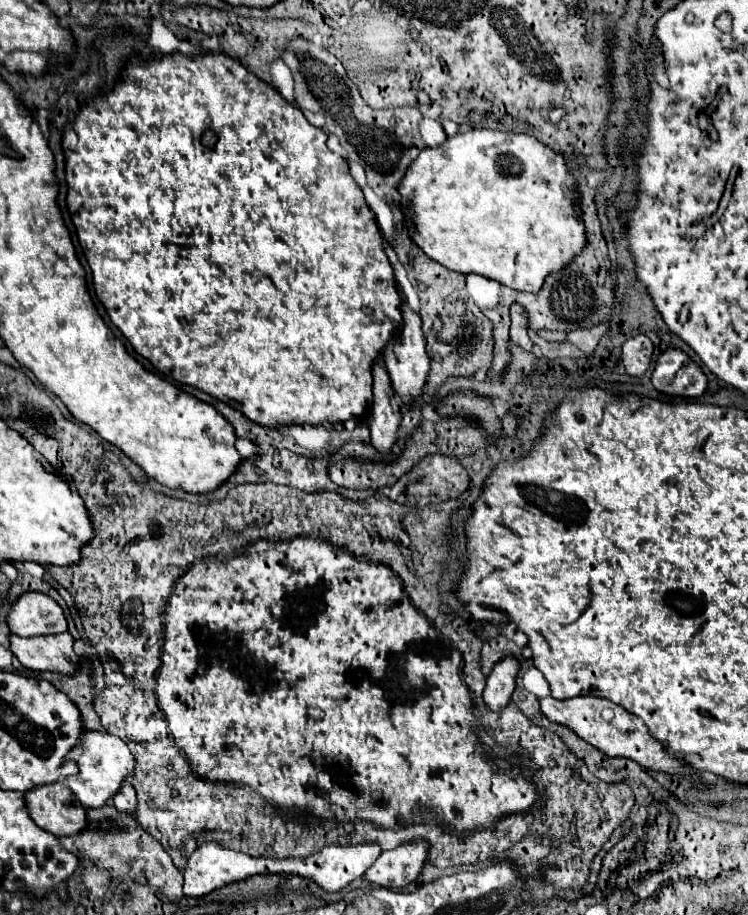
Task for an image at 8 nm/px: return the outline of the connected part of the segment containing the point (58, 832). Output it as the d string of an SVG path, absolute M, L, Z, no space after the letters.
M63 782L39 786L31 792L27 792L25 800L27 800L27 808L31 812L33 822L37 826L41 826L43 830L55 834L57 838L75 836L75 834L83 832L83 828L87 828L87 808L83 808L83 804L79 804L79 800L75 800L75 796L71 796L71 790Z

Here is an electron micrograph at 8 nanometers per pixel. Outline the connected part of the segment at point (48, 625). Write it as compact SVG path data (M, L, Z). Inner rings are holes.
M39 592L23 594L11 608L7 622L11 632L23 638L67 632L67 620L61 606Z

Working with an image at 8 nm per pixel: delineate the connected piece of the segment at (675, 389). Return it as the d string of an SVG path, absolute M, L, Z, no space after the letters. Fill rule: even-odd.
M675 348L659 356L651 382L659 392L681 398L699 398L707 388L707 376L685 352Z

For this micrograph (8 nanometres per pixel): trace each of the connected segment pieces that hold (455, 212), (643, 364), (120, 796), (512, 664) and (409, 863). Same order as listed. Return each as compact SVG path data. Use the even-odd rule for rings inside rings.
M467 128L465 132L447 138L445 144L437 146L437 148L425 148L415 162L411 164L411 168L407 170L405 178L399 184L399 192L401 196L411 196L411 210L413 210L413 222L415 222L415 234L411 234L411 238L415 240L415 244L435 262L443 264L449 270L455 270L459 274L479 274L491 280L501 282L503 286L509 286L513 290L521 290L521 292L539 292L539 288L543 286L543 280L551 274L551 272L559 272L559 268L565 268L571 260L575 260L575 256L579 256L579 252L583 252L583 248L587 246L587 236L585 236L585 224L579 218L577 212L577 202L573 198L573 194L569 194L569 190L565 190L565 174L571 174L567 168L567 162L563 158L561 152L555 152L551 148L545 148L545 144L541 144L535 136L529 134L515 134L515 132L499 132L499 130L477 130L477 128Z
M637 334L635 338L629 338L623 344L621 362L625 366L625 372L629 376L643 376L651 364L653 356L653 342L645 334Z
M123 782L121 790L115 794L113 806L119 812L127 812L129 816L135 816L135 808L137 808L137 796L135 796L135 788L131 788L129 782Z
M513 654L505 656L493 666L491 674L487 676L487 686L483 690L483 700L489 706L489 710L499 712L501 708L507 706L515 690L515 678L517 678L519 668L521 664Z
M417 840L415 844L401 844L395 850L381 852L363 878L383 888L403 888L419 876L425 864L425 856L427 844L423 844L423 840Z

